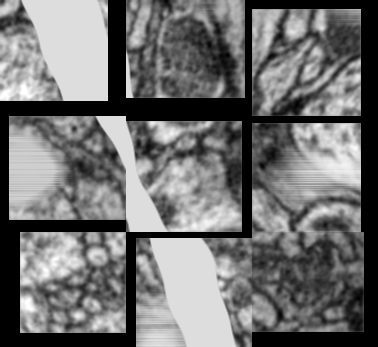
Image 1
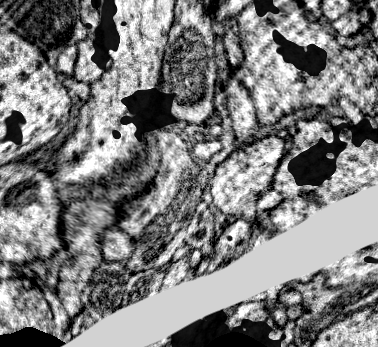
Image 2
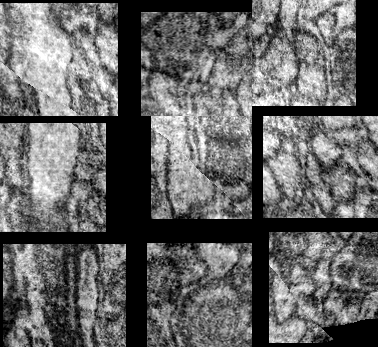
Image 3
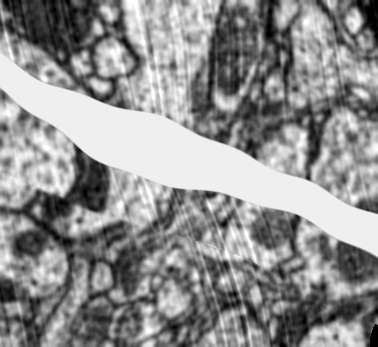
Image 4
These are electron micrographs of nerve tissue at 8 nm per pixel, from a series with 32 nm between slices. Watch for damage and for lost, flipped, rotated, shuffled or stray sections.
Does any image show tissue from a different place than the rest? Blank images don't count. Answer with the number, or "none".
3

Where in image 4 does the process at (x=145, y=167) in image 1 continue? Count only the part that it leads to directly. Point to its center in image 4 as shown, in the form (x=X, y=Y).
(x=213, y=203)

